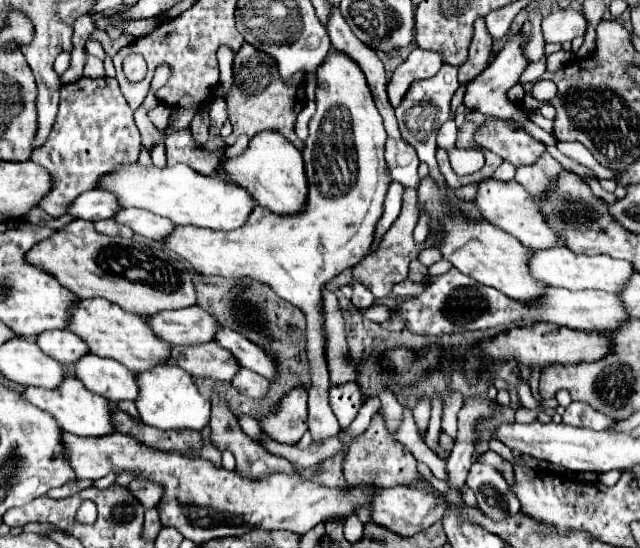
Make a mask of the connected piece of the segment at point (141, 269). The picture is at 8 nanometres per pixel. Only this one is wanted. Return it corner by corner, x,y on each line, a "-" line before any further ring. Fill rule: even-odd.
74,220
66,226
66,230
58,230
52,238
42,240
28,252
28,262
34,266
40,266
56,276
56,280
72,290
80,298
104,298
112,304
118,304
120,308
140,314
140,316
152,316
162,310
178,310
188,308
196,304
194,294
194,282
190,278
190,272
184,264
184,260
178,254
172,254
162,242
146,240
146,238
112,238
106,234
98,234
94,230
92,222

